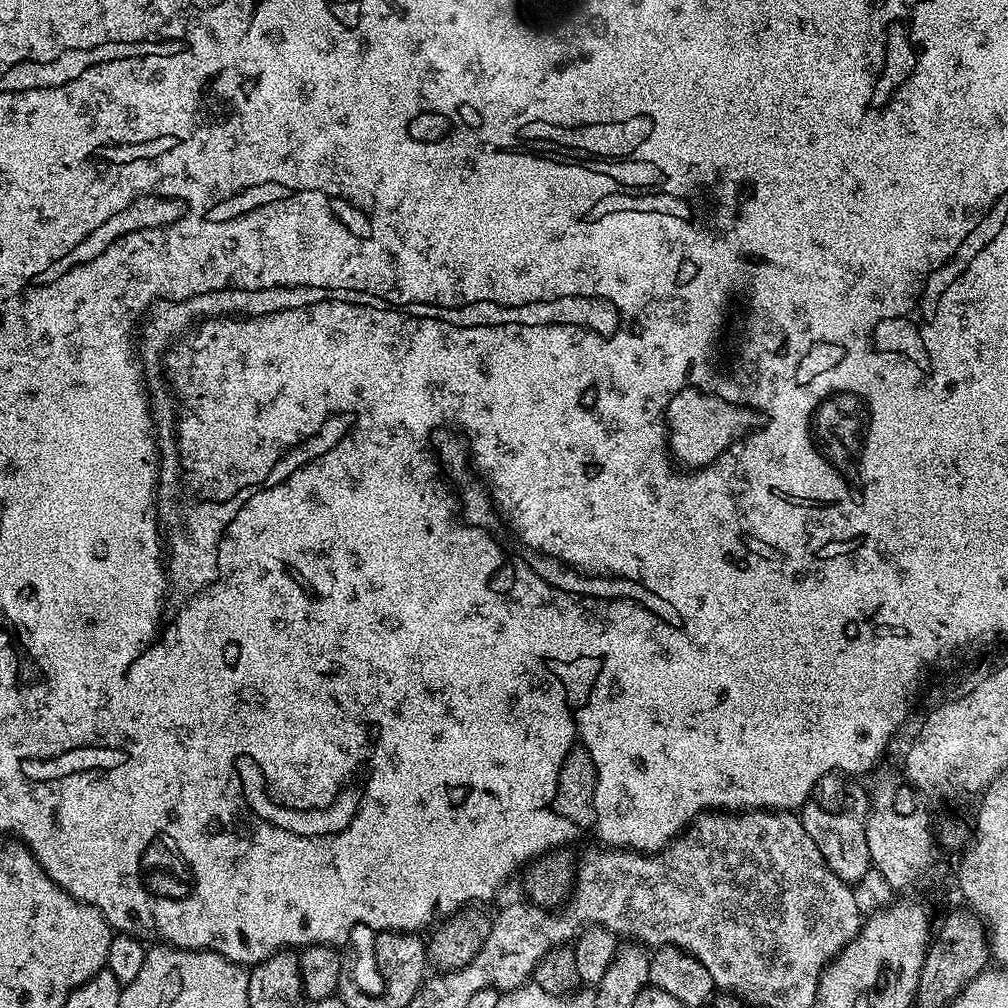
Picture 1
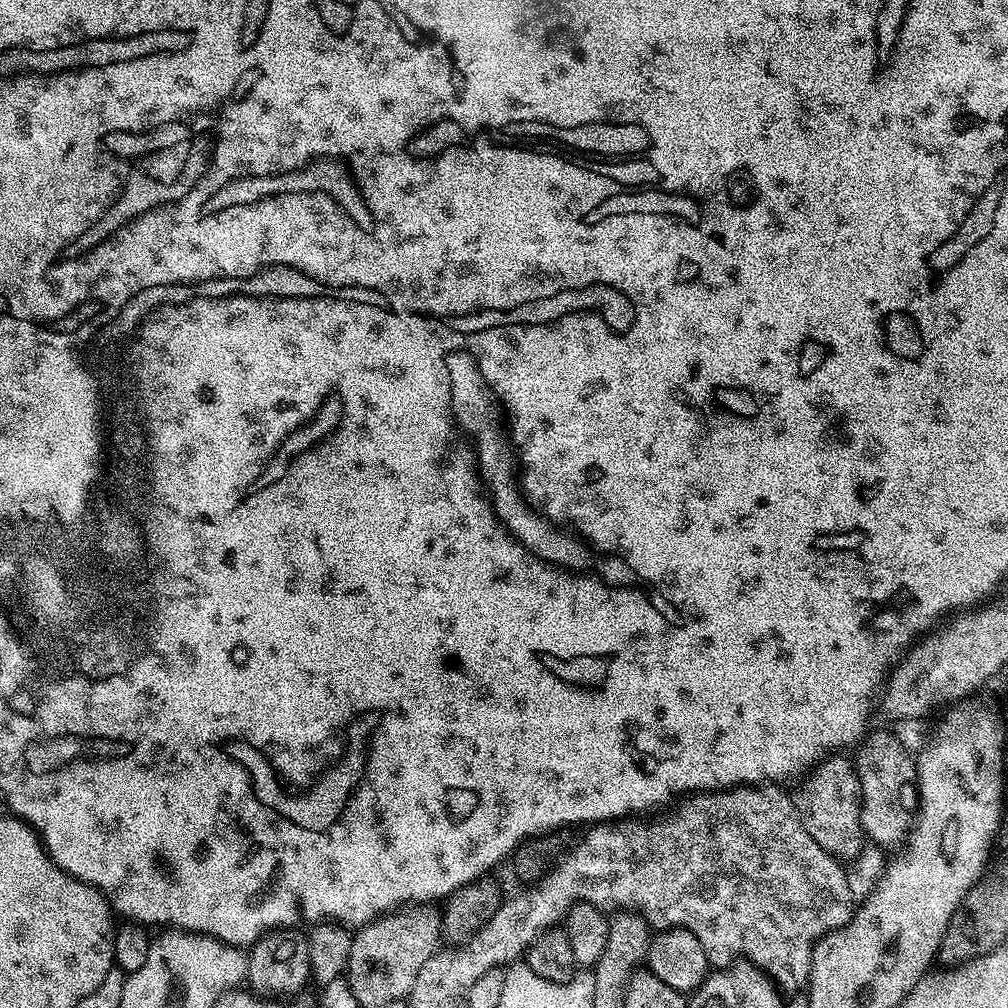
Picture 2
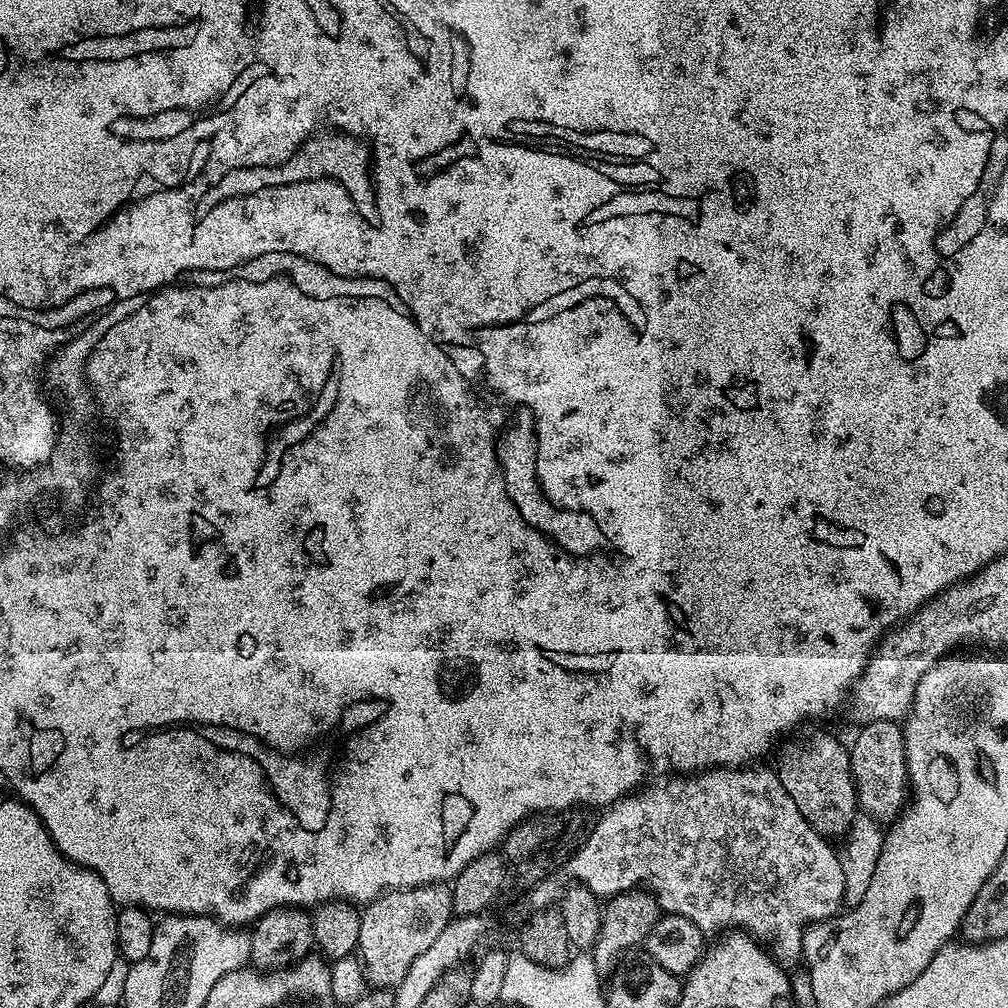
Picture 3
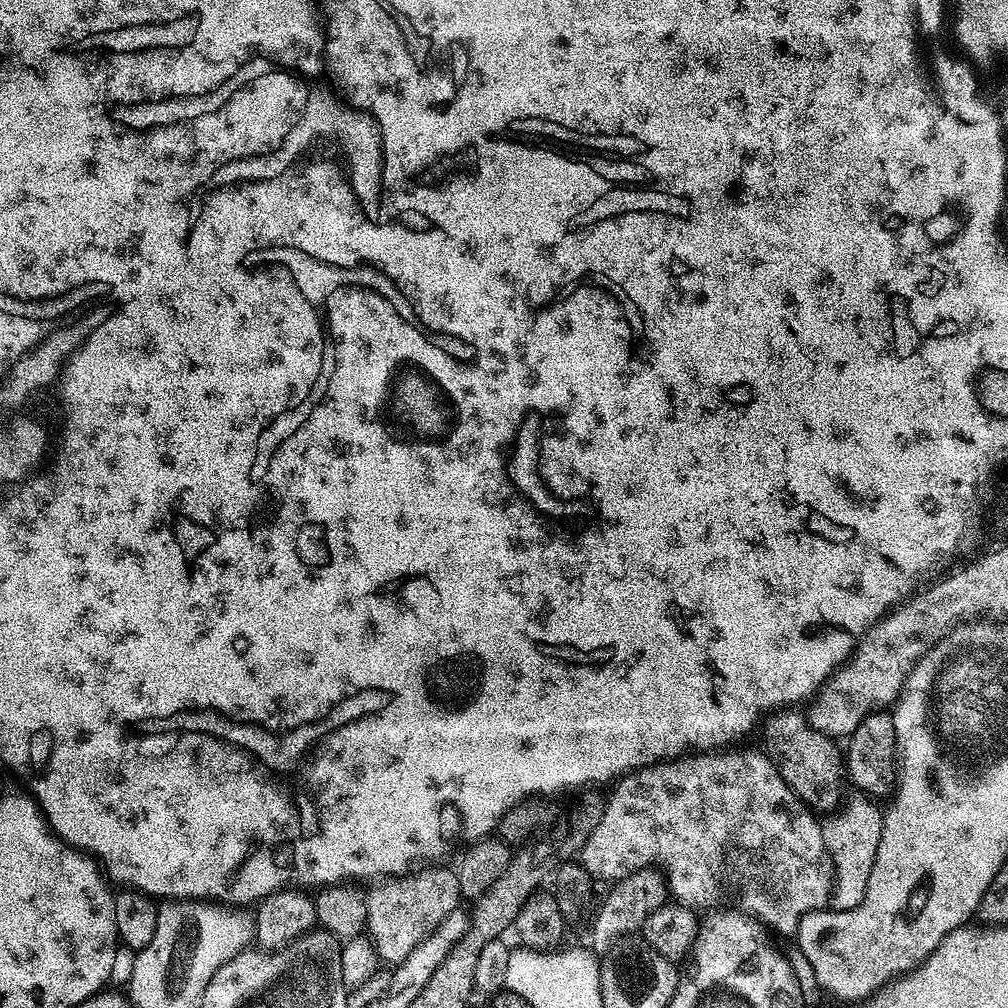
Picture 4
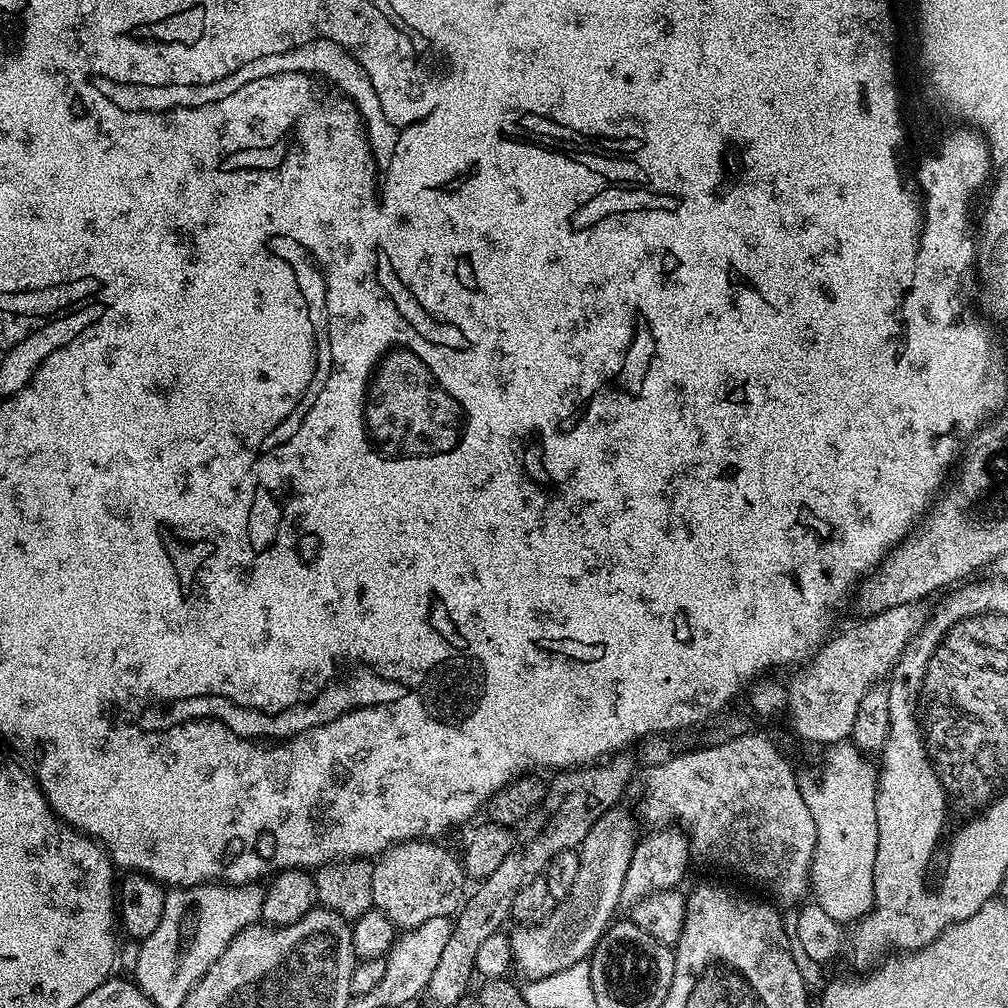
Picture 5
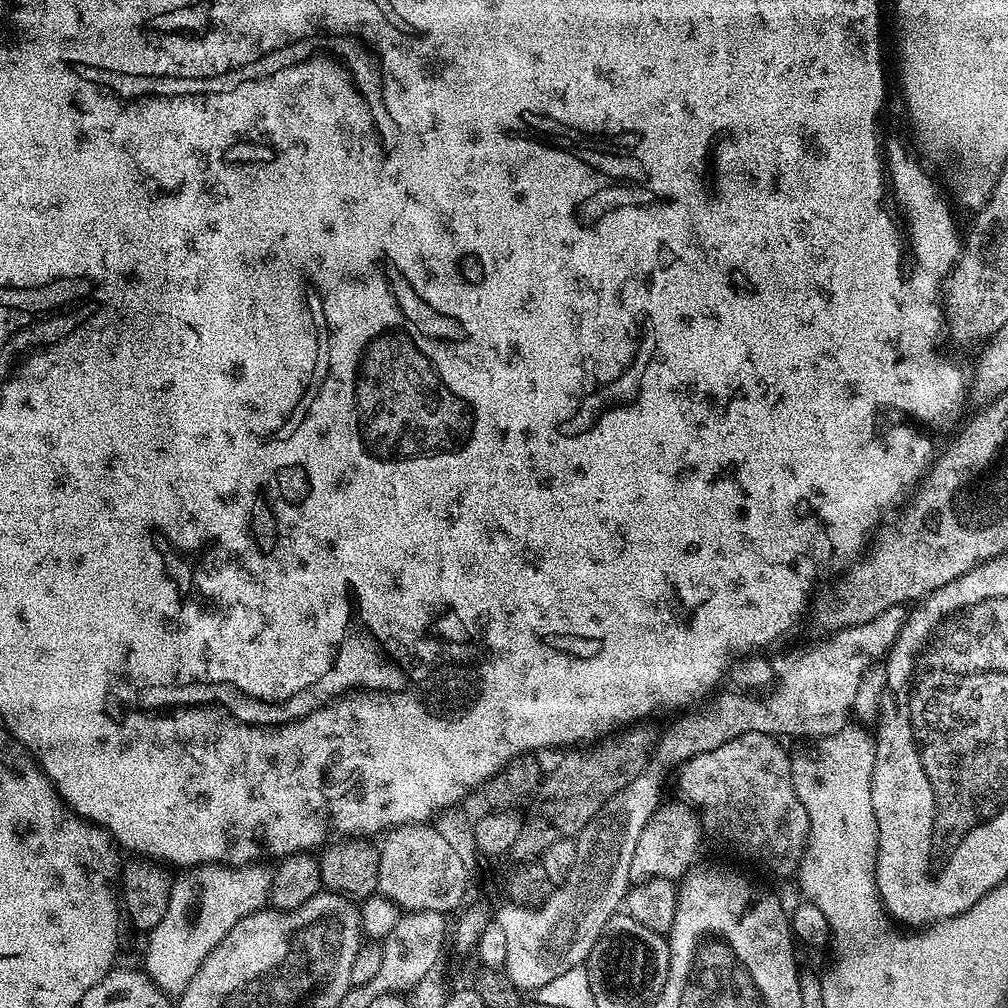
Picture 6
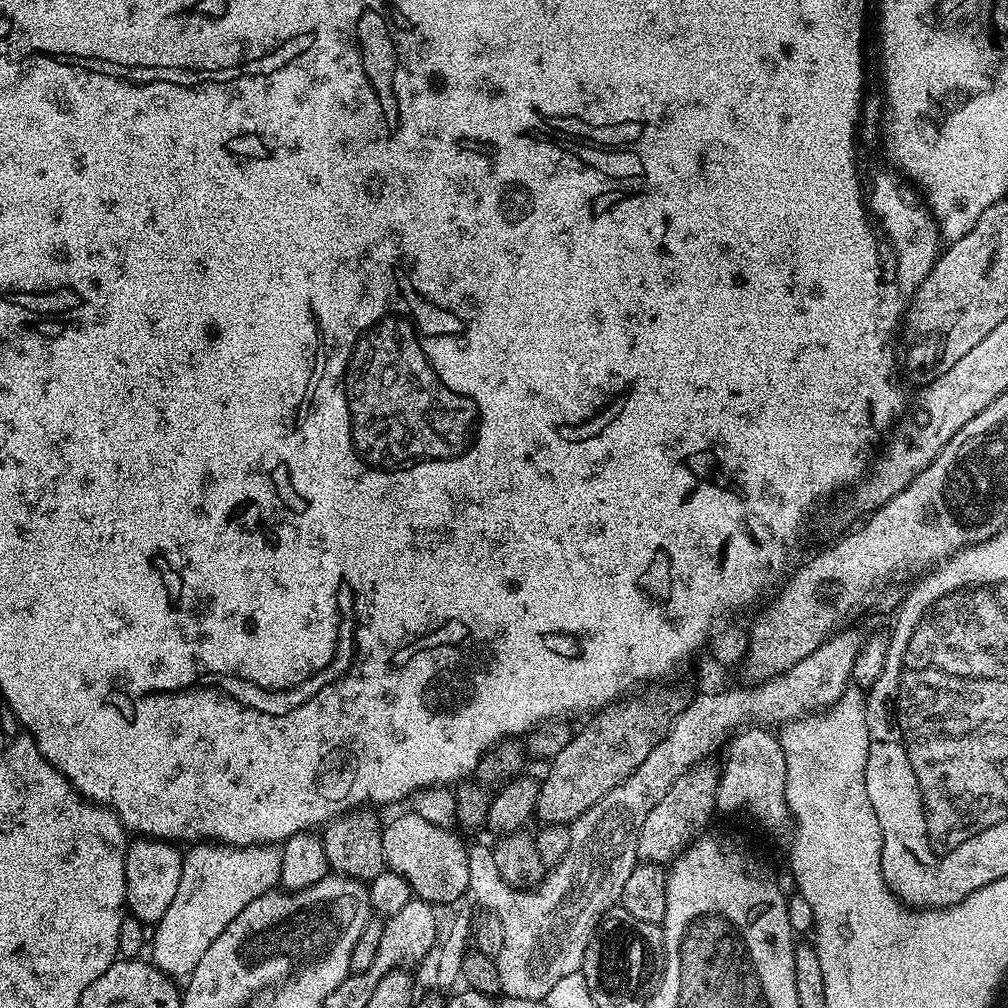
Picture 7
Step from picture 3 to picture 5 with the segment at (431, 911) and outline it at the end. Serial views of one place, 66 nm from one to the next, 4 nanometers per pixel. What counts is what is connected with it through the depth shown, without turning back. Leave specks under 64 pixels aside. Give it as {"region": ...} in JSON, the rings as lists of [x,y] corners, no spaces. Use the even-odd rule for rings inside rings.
{"region":[[[428,838],[394,844],[375,861],[372,903],[397,929],[417,928],[430,918],[451,917],[465,899],[463,863]]]}

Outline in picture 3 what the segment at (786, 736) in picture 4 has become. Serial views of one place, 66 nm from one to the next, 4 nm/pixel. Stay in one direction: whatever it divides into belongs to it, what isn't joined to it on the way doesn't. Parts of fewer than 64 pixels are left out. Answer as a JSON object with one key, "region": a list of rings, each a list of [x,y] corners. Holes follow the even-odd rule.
{"region":[[[820,736],[788,749],[774,763],[786,794],[794,798],[794,806],[802,810],[802,818],[825,838],[839,837],[858,815],[856,780],[852,776],[849,749],[830,736]]]}

